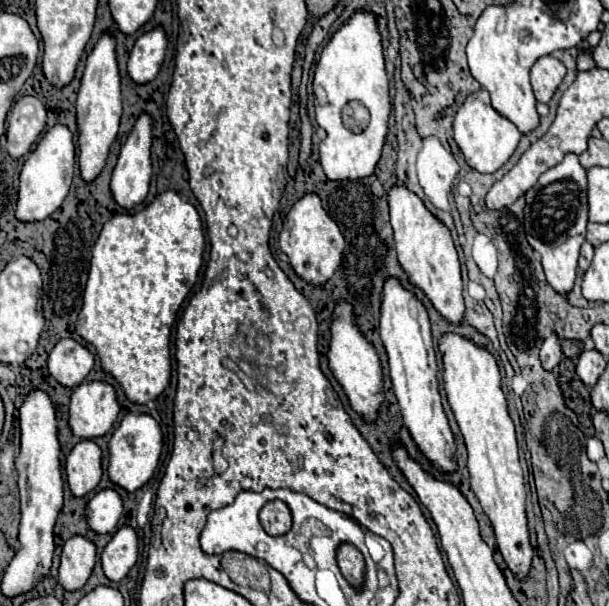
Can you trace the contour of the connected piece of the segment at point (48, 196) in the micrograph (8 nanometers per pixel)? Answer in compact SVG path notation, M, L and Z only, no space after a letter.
M64 124L52 126L40 138L36 150L28 156L28 160L22 166L16 218L22 222L36 222L56 212L70 190L72 176L74 176L74 162L76 162L76 146L74 146L72 132Z

